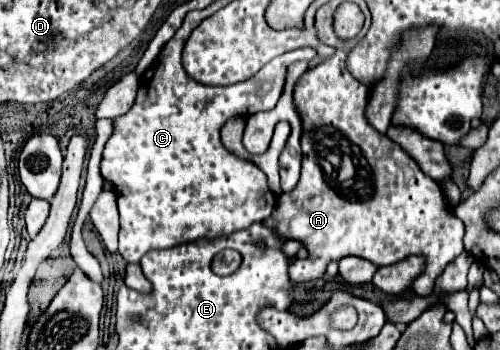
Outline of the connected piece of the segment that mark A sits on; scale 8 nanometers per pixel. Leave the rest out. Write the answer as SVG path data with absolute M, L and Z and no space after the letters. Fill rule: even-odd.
M335 53L333 57L319 63L315 69L305 71L299 83L295 85L295 103L303 119L301 179L291 193L283 193L279 197L275 211L263 223L277 231L281 237L297 239L307 247L309 259L301 261L295 258L289 267L289 276L294 282L307 282L323 277L327 263L339 261L345 255L357 255L383 267L397 263L407 255L421 253L427 259L427 269L425 275L421 275L411 285L411 292L420 297L427 297L434 289L435 277L441 275L441 271L464 251L465 226L445 209L445 199L441 195L439 185L419 169L415 159L397 143L393 143L387 135L371 127L371 123L365 117L369 89L349 73L345 59L347 53ZM329 151L335 155L349 155L355 165L355 177L347 181L337 181L337 169L327 161Z

